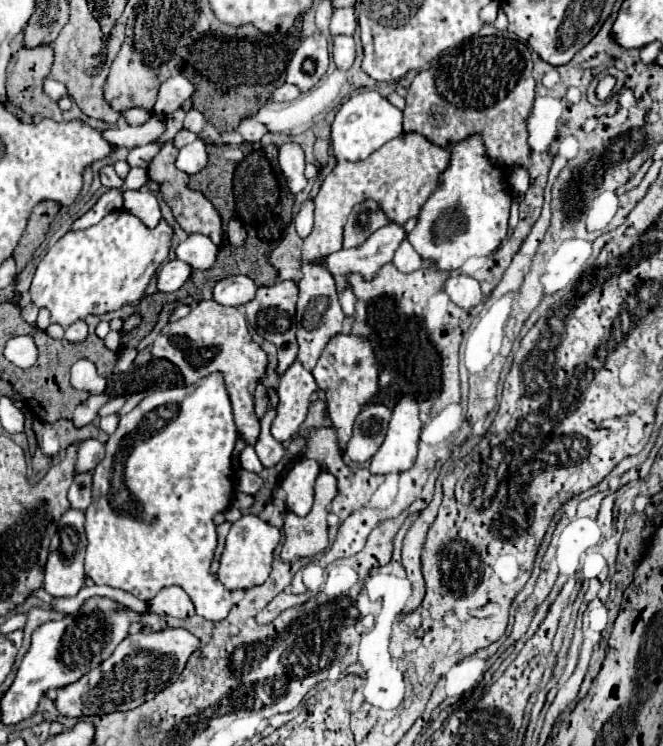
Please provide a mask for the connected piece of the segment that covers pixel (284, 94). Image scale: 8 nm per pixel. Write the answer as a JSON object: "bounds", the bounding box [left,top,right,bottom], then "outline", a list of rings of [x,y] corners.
{"bounds":[271,84,299,102],"outline":[[[283,84],[283,86],[279,86],[273,94],[271,94],[271,100],[273,102],[289,102],[289,100],[295,100],[295,98],[299,98],[299,88],[297,86],[293,86],[293,84]]]}

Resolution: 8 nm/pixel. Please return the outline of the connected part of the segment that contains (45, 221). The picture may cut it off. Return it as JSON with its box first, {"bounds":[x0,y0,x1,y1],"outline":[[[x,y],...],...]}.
{"bounds":[13,202,59,274],"outline":[[[41,202],[35,206],[35,210],[29,218],[29,224],[19,240],[19,246],[13,252],[13,260],[17,264],[17,274],[27,266],[27,262],[31,260],[37,246],[45,240],[45,234],[49,230],[51,220],[57,214],[57,210],[59,210],[59,206],[55,202]]]}

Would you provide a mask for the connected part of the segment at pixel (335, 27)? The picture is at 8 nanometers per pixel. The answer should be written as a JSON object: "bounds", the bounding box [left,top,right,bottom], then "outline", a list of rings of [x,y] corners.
{"bounds":[329,8,357,36],"outline":[[[339,8],[333,12],[331,26],[329,26],[331,36],[339,36],[339,34],[353,36],[355,28],[357,28],[357,16],[353,8]]]}

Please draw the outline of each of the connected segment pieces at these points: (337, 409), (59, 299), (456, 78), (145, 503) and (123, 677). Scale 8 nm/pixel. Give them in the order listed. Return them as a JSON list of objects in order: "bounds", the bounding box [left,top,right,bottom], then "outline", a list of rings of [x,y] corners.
[{"bounds":[313,334,379,450],"outline":[[[335,334],[329,340],[327,348],[323,350],[317,366],[313,368],[313,378],[315,378],[317,386],[323,388],[327,394],[329,418],[337,430],[339,446],[341,446],[341,450],[345,450],[345,446],[351,438],[351,428],[353,428],[357,414],[379,392],[379,382],[377,382],[379,366],[375,360],[375,344],[367,338],[359,338],[359,336],[351,336],[351,334],[347,334],[347,336]]]},{"bounds":[31,210,173,330],"outline":[[[113,210],[99,224],[95,224],[87,230],[71,230],[65,236],[61,236],[53,248],[49,248],[49,252],[39,262],[37,272],[33,276],[31,300],[37,308],[47,308],[51,314],[51,322],[59,324],[63,330],[69,328],[77,320],[85,320],[89,314],[101,316],[101,314],[113,312],[125,304],[137,304],[141,300],[149,280],[153,278],[155,270],[169,254],[171,236],[173,236],[173,230],[163,220],[157,228],[149,230],[131,212]]]},{"bounds":[403,36,535,168],"outline":[[[473,36],[465,40],[461,46],[447,50],[443,56],[431,62],[431,68],[421,70],[415,76],[409,94],[405,98],[407,108],[403,112],[405,118],[403,128],[405,132],[423,134],[427,140],[431,140],[437,146],[447,146],[449,142],[467,140],[469,136],[477,134],[483,138],[485,156],[489,156],[493,164],[529,168],[531,158],[527,146],[527,118],[535,98],[535,80],[531,76],[531,70],[533,70],[533,60],[527,44],[501,36],[483,36],[483,38]]]},{"bounds":[85,374,237,620],"outline":[[[211,374],[207,378],[197,380],[193,386],[179,386],[179,388],[165,388],[165,390],[153,390],[149,392],[129,414],[119,418],[119,426],[115,434],[109,436],[105,444],[105,458],[97,464],[93,472],[93,502],[85,510],[85,534],[87,534],[87,554],[85,554],[85,574],[95,582],[95,584],[107,584],[111,588],[121,588],[137,596],[139,600],[151,600],[161,588],[165,586],[181,586],[191,602],[195,604],[195,610],[199,616],[207,620],[223,620],[227,618],[231,610],[231,594],[223,588],[223,584],[217,580],[217,576],[211,576],[209,566],[213,560],[213,550],[217,546],[217,534],[215,534],[215,524],[213,516],[217,512],[225,512],[231,502],[233,502],[233,488],[235,488],[235,470],[233,470],[233,448],[237,442],[237,432],[235,432],[235,422],[231,414],[231,402],[227,388],[223,384],[221,374]]]},{"bounds":[55,628,199,718],"outline":[[[165,628],[159,632],[139,630],[135,634],[129,634],[103,664],[89,670],[85,676],[81,676],[81,680],[59,688],[55,706],[63,716],[69,718],[103,716],[117,710],[133,710],[173,684],[183,672],[187,658],[197,648],[199,638],[195,638],[185,628]]]}]

